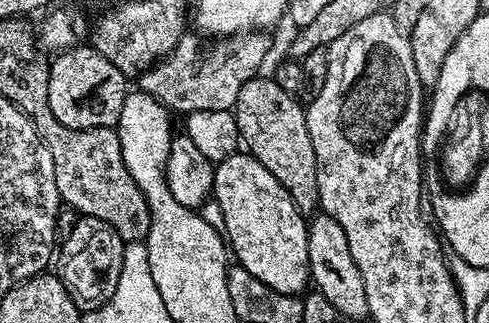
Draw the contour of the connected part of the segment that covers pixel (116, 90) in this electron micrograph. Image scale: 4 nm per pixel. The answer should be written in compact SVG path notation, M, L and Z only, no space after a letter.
M79 44L70 50L63 50L55 58L58 59L50 62L50 75L48 76L48 108L52 108L52 116L56 116L60 124L77 130L101 126L116 127L128 93L127 75L122 74L120 68L116 68L116 64L100 56L100 52L96 52L89 44Z

